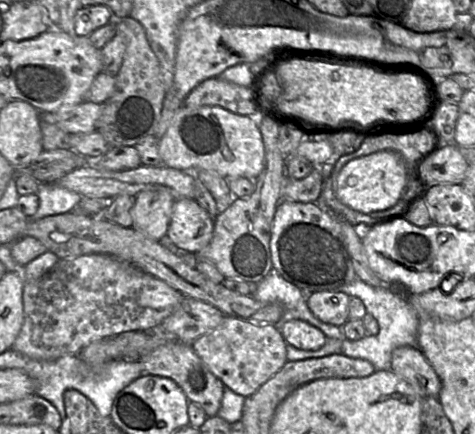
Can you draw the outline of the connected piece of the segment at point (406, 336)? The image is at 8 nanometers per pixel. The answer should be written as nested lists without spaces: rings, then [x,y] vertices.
[[[358,278],[350,284],[338,287],[335,291],[343,292],[349,297],[358,297],[361,299],[367,313],[371,314],[379,325],[379,332],[376,335],[366,335],[359,340],[344,339],[341,354],[367,360],[374,366],[375,370],[389,370],[391,368],[391,356],[394,349],[401,346],[410,346],[419,349],[419,316],[408,303],[405,288],[398,288],[398,286],[377,288],[366,284]]]

